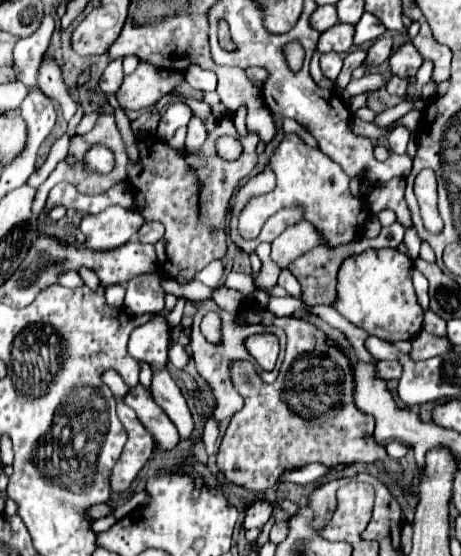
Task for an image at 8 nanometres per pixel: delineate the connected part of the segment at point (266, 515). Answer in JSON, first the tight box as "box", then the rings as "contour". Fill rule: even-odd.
{"box":[242,499,272,529],"contour":[[[260,499],[260,501],[254,501],[246,515],[244,515],[244,523],[242,527],[244,529],[252,529],[252,527],[258,527],[258,525],[264,525],[264,521],[268,521],[272,515],[272,503],[266,501],[266,499]]]}

